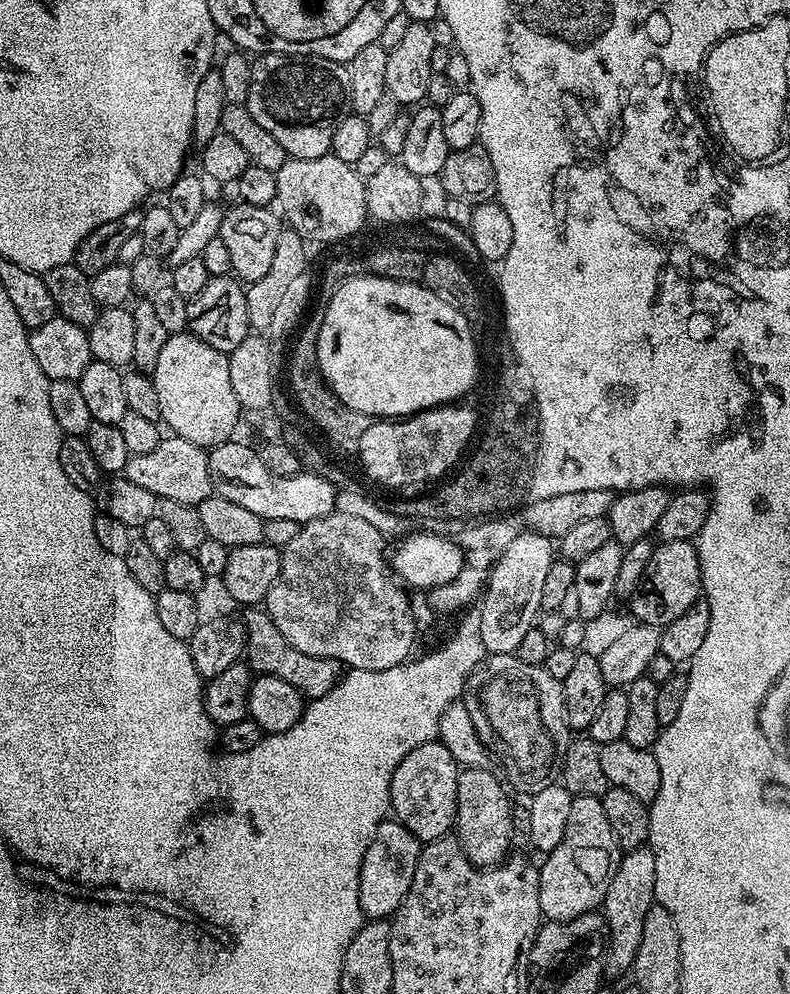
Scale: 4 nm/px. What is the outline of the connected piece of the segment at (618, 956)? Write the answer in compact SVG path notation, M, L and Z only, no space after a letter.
M651 847L634 848L625 851L620 858L620 865L610 882L610 890L606 890L606 898L602 905L602 915L608 926L608 946L606 949L606 968L609 973L627 973L638 954L638 942L642 942L642 922L646 922L646 910L654 903L654 854Z

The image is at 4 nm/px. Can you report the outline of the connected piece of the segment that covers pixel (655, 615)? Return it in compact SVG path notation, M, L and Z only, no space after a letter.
M675 540L660 542L652 549L650 566L646 566L646 574L640 585L630 598L632 612L637 621L655 628L665 628L674 618L679 618L696 600L701 599L700 559L696 553L696 545L691 540Z

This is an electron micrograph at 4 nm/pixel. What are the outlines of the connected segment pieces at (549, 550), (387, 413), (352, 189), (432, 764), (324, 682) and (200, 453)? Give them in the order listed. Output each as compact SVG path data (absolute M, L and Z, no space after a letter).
M513 535L510 546L502 550L488 574L486 587L479 601L481 604L478 604L482 646L488 654L515 653L518 642L522 642L526 630L534 627L542 612L542 586L545 585L547 571L554 561L554 544L546 536L523 535Z
M355 276L338 286L332 296L327 297L323 305L324 317L318 334L318 364L320 373L324 375L324 381L332 388L332 393L338 399L346 402L346 406L358 408L362 414L371 418L407 418L417 412L423 412L426 408L439 408L442 404L450 404L459 401L462 390L468 388L470 382L470 342L465 325L468 319L456 305L444 306L436 300L435 296L428 296L428 292L419 292L401 287L398 284L391 284L388 278L381 276Z
M331 154L305 160L290 158L275 173L279 211L287 227L294 229L305 241L321 240L324 244L332 244L335 240L344 240L369 219L364 197L365 177L359 176L353 165L342 162L342 158Z
M433 742L410 750L410 754L406 754L402 762L398 762L398 770L394 770L394 778L390 782L391 815L421 842L437 840L449 835L456 822L456 795L458 794L459 777L456 760L450 754L450 750L446 750L444 744Z
M248 610L242 616L244 626L244 646L246 649L246 663L253 673L261 676L277 676L282 682L290 682L300 691L300 695L309 701L322 698L334 690L342 675L342 665L334 658L311 657L302 654L286 642L286 638L278 632L277 626L264 610Z
M169 435L161 439L160 444L154 446L154 450L150 450L150 454L129 455L128 465L122 475L130 482L150 490L150 494L158 498L174 498L174 502L197 505L214 492L208 452L194 442L186 442L186 438L181 436Z

